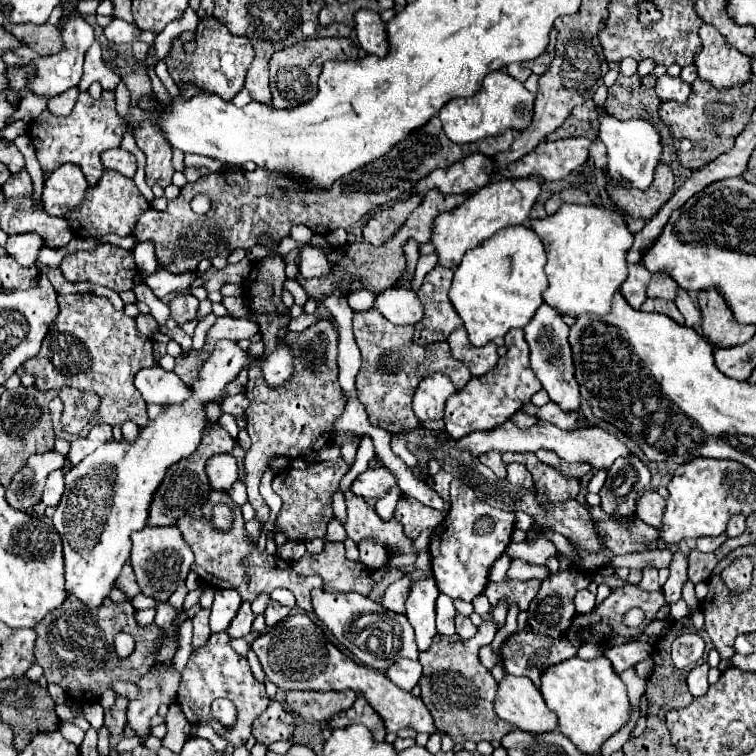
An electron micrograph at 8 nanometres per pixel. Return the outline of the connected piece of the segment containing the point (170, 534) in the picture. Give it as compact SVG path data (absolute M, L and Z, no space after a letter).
M145 526L139 532L131 534L133 550L131 550L131 566L135 570L137 582L145 596L151 596L155 600L169 600L169 596L175 592L177 584L185 580L191 564L193 564L193 552L183 540L183 534L179 528L151 528Z

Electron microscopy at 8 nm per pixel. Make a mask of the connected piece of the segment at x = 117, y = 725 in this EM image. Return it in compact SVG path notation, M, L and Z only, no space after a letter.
M117 696L115 706L109 708L109 710L105 710L105 728L109 730L111 736L123 734L123 730L127 726L127 718L125 718L127 704L129 704L129 700L125 696Z

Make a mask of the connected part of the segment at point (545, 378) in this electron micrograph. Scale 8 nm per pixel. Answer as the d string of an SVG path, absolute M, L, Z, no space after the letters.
M541 304L531 322L523 328L525 340L531 348L531 368L535 376L539 378L541 386L547 390L549 398L563 408L563 412L577 412L577 426L589 426L585 420L585 414L581 412L581 394L579 394L579 382L575 380L575 362L571 344L567 340L569 326L563 322L561 314L557 314L549 304Z

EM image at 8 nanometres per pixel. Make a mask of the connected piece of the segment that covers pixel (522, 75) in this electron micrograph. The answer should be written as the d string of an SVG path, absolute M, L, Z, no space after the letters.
M509 64L507 70L509 70L509 74L511 74L513 78L517 78L519 82L525 82L525 80L531 76L531 70L529 70L527 66L523 66L523 64Z

